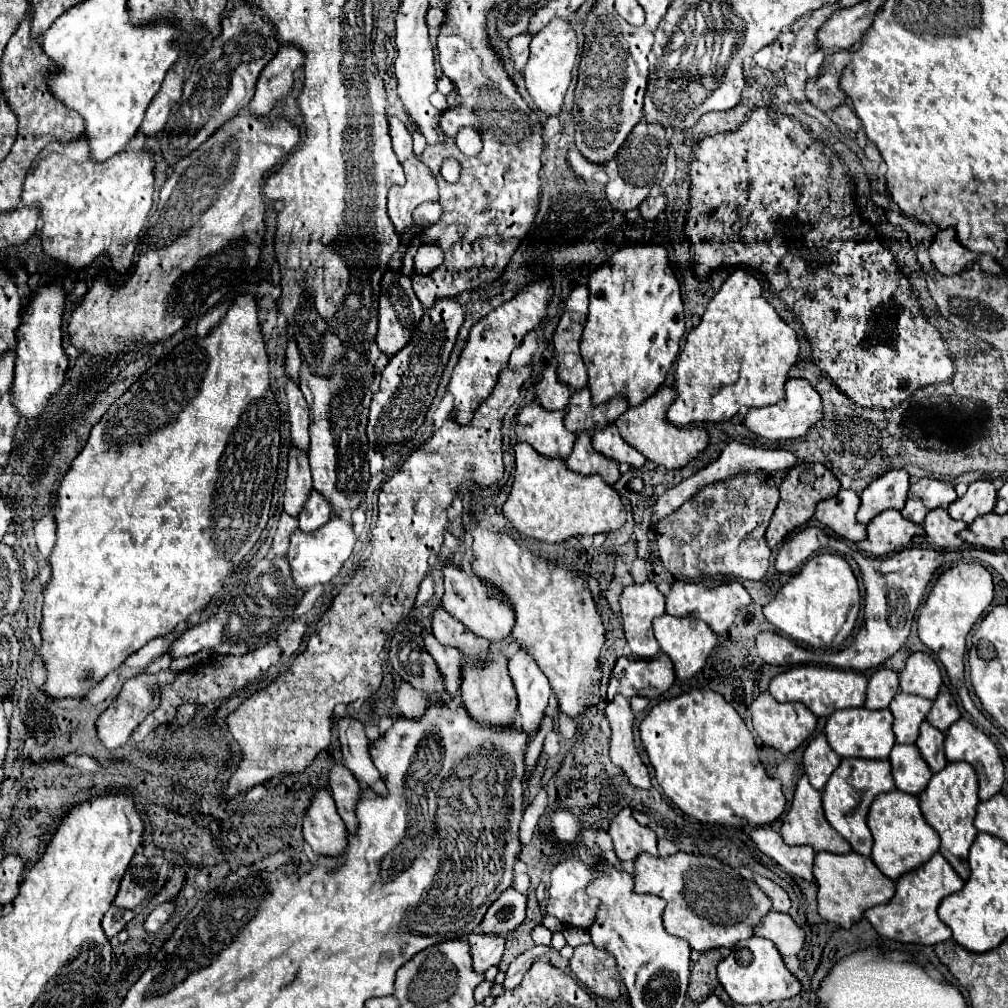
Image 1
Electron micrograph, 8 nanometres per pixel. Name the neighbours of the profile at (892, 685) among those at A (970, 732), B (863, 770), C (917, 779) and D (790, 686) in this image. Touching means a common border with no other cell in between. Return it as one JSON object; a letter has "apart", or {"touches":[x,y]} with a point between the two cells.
{"A":"apart","B":"apart","C":"apart","D":{"touches":[865,691]}}

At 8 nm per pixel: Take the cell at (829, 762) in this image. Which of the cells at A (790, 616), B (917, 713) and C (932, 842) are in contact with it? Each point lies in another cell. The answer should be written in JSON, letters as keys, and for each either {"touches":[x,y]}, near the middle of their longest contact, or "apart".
{"A":"apart","B":"apart","C":"apart"}

